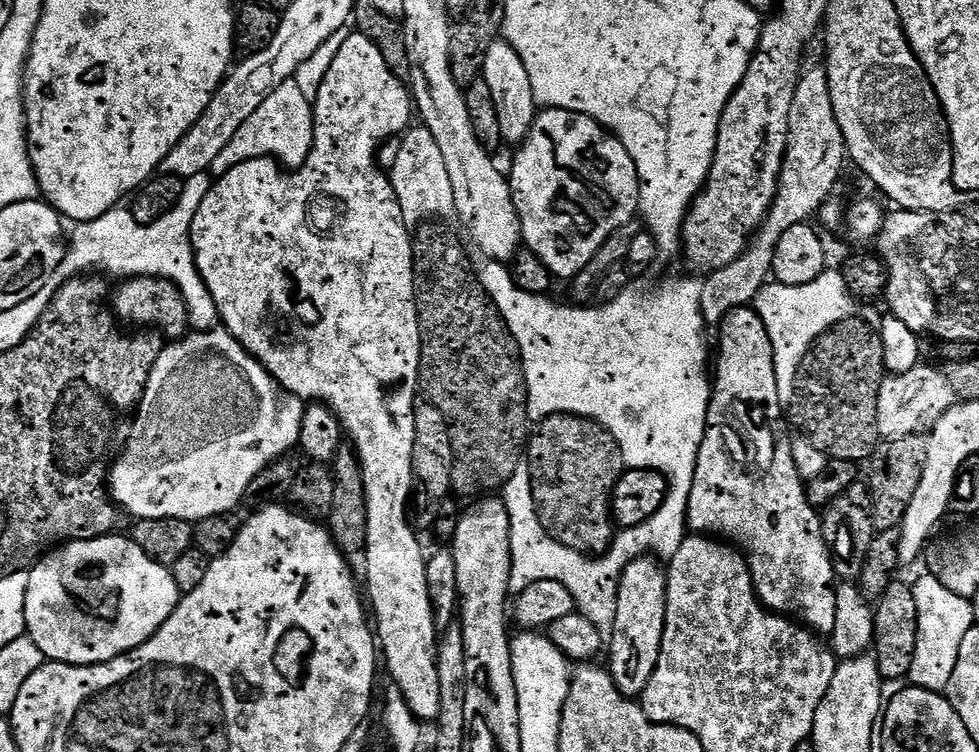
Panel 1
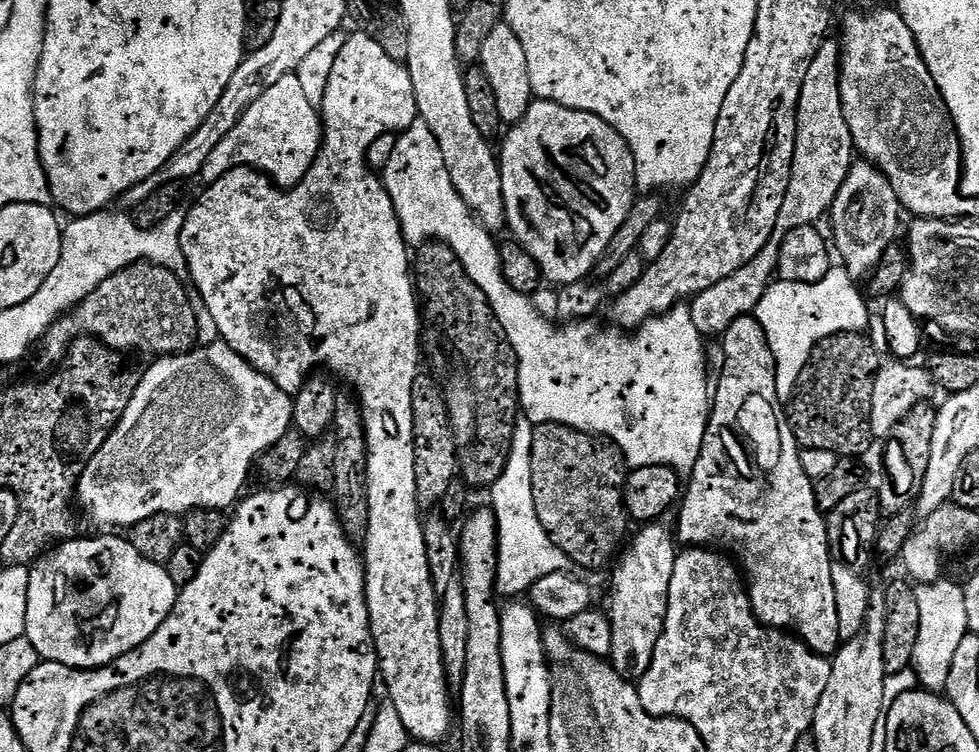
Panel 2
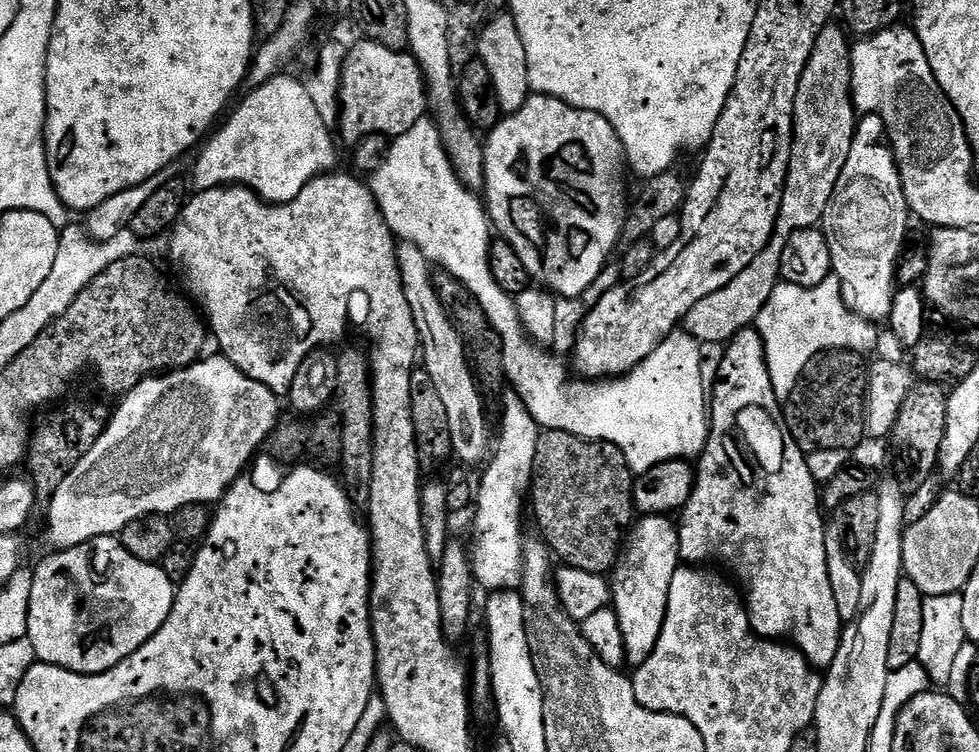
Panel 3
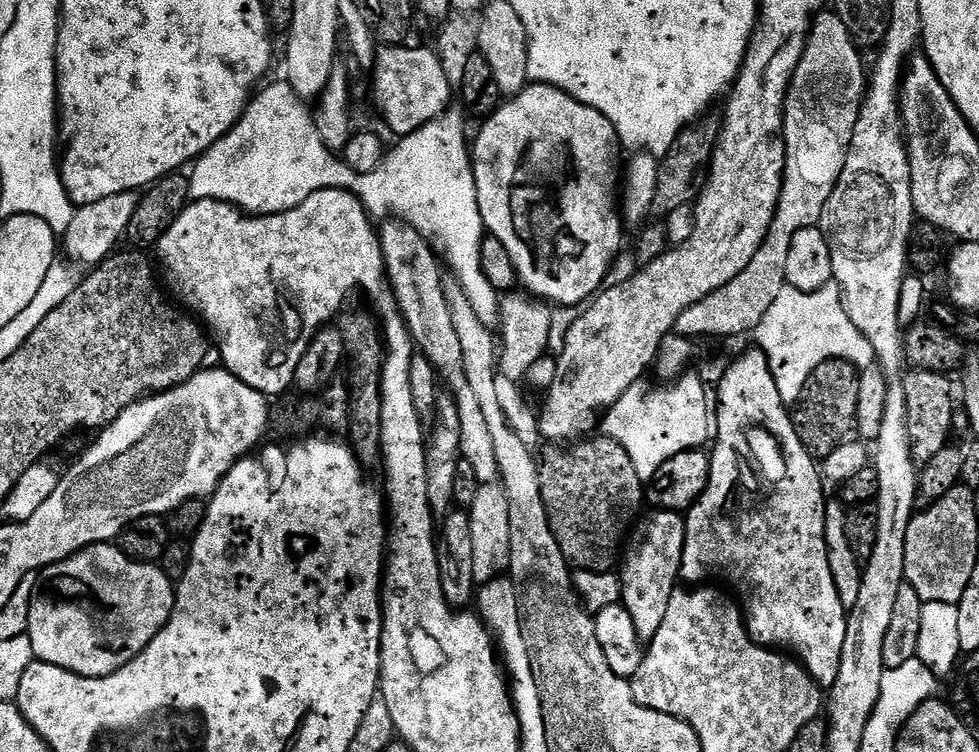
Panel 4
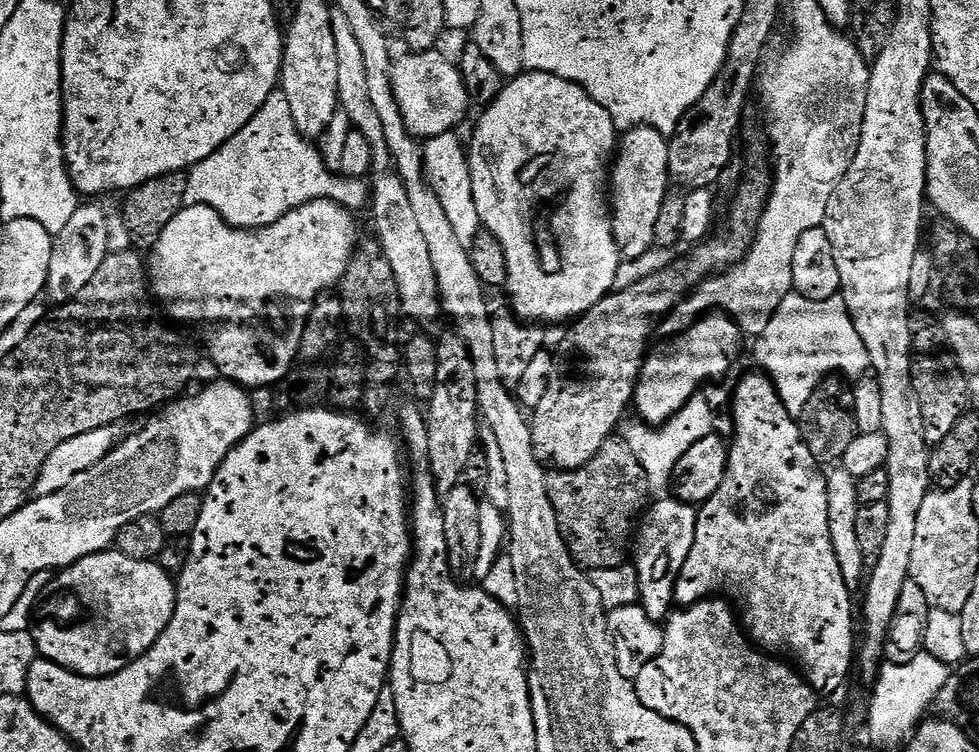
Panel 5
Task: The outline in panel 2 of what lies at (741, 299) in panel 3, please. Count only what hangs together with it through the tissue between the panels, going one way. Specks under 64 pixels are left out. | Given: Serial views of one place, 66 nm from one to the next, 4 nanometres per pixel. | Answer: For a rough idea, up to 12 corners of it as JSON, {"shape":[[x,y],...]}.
{"shape":[[840,41],[802,82],[790,186],[770,242],[690,301],[705,338],[755,313],[790,230],[831,209],[854,163]]}

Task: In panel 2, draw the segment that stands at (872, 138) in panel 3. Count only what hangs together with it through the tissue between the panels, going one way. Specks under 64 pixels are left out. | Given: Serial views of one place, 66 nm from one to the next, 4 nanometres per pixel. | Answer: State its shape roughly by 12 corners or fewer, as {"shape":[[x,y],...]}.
{"shape":[[853,163],[830,209],[830,240],[860,282],[897,243],[894,186]]}

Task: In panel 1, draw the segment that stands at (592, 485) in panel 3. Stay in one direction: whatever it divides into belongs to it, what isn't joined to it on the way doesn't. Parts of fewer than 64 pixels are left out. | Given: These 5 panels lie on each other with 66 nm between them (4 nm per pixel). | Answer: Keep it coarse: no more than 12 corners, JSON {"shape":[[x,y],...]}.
{"shape":[[557,414],[526,445],[534,506],[562,546],[607,552],[626,471],[601,424]]}

